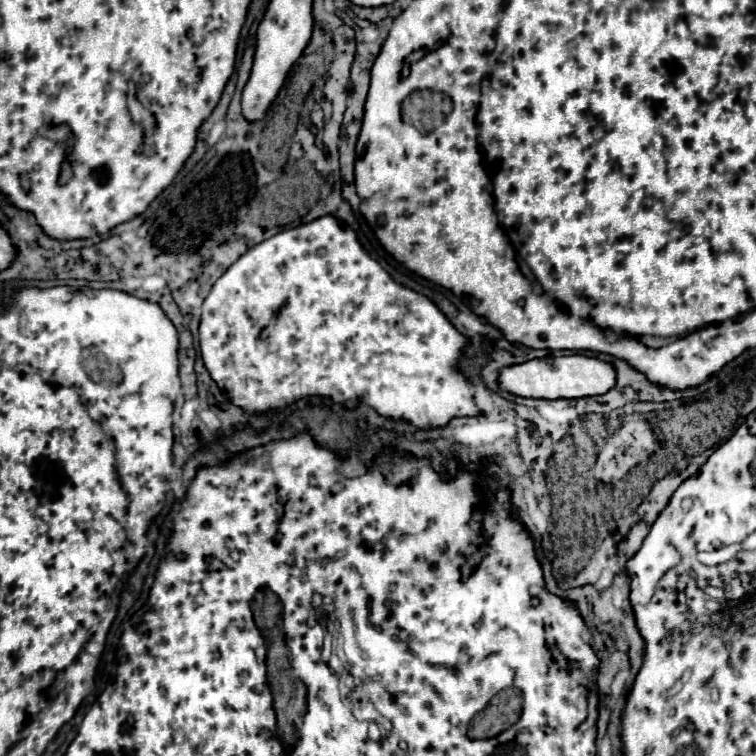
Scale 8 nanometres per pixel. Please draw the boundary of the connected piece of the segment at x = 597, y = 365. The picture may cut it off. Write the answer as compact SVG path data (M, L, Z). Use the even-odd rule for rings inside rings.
M581 354L559 356L559 358L545 356L539 360L529 360L525 364L503 368L503 372L499 374L499 386L503 390L523 398L543 398L543 400L601 396L607 394L615 386L615 382L617 382L617 370L613 364Z

